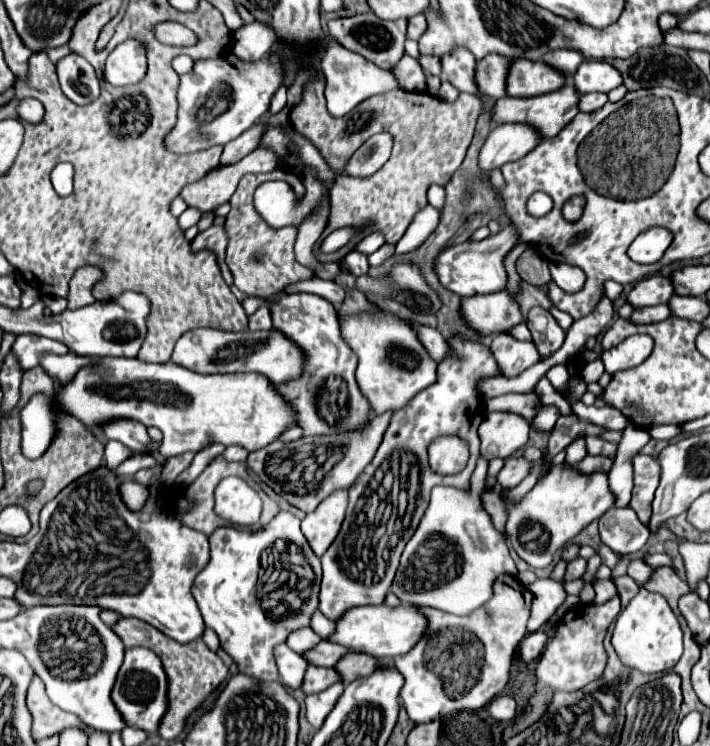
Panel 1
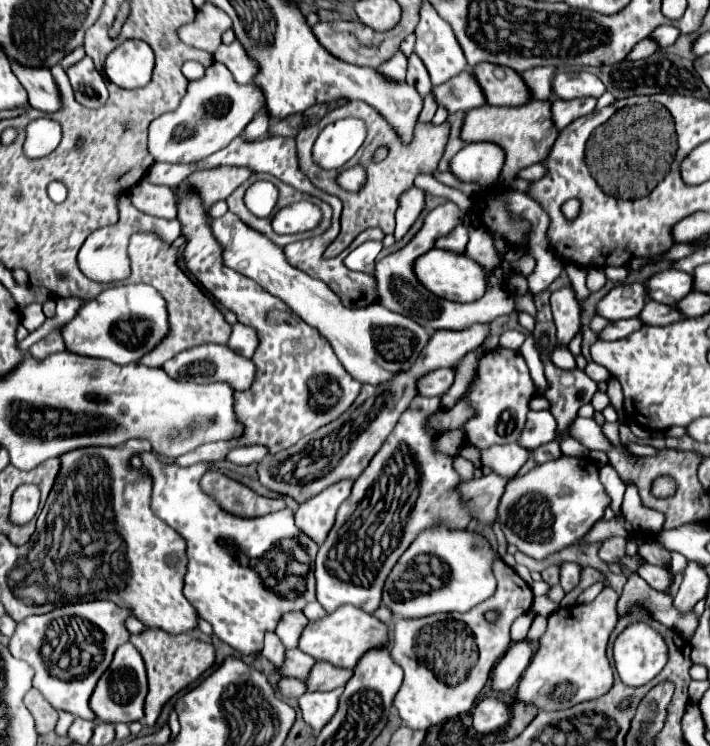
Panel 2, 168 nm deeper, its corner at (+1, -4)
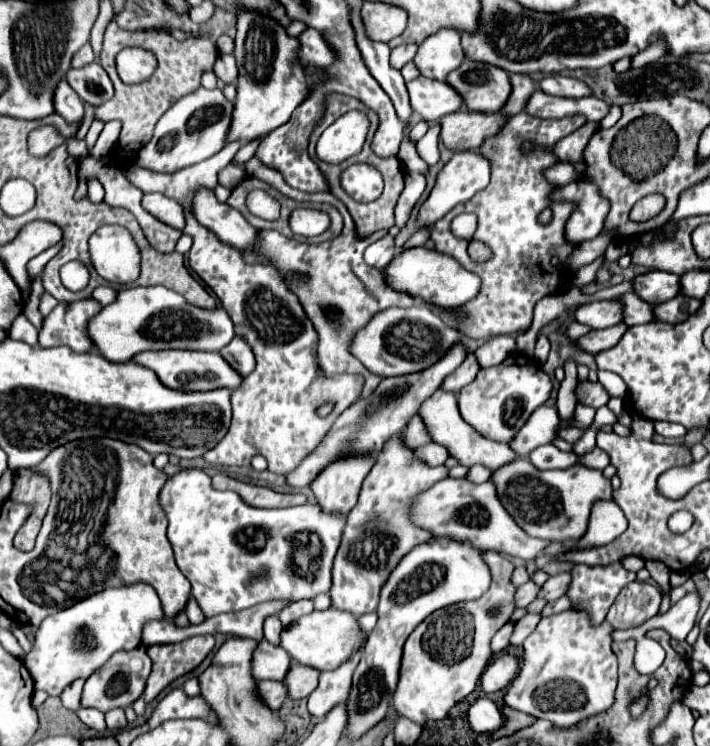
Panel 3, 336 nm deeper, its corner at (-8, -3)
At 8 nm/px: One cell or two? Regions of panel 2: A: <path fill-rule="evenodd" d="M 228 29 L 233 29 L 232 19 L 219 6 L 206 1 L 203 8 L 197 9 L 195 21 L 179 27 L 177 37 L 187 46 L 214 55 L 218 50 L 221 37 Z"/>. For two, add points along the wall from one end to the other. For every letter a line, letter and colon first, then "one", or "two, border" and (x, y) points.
A: one

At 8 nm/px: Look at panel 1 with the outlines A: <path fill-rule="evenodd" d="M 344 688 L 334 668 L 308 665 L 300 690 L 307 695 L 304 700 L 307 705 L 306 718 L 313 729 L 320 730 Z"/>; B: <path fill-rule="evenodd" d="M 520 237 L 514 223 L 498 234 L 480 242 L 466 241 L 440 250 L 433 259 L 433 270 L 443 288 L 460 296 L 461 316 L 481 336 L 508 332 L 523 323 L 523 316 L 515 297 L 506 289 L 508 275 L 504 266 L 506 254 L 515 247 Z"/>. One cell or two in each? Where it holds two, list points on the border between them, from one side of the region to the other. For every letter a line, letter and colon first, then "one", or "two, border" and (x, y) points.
A: two, border (340, 681), (336, 681), (320, 691), (307, 695)
B: two, border (506, 289), (484, 293), (462, 298)

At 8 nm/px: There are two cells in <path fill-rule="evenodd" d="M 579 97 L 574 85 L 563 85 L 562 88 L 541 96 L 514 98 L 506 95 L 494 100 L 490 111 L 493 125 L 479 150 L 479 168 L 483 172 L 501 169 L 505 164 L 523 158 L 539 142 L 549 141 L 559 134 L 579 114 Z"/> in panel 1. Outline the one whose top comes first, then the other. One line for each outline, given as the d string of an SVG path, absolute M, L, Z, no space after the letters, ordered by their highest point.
M563 85L562 88L558 88L554 92L541 94L541 96L514 98L506 95L494 100L494 105L490 111L490 121L494 125L529 125L535 129L541 141L549 141L579 114L579 97L577 90L574 90L574 85Z
M492 125L479 150L479 168L483 172L501 169L509 162L523 158L541 141L529 125Z

